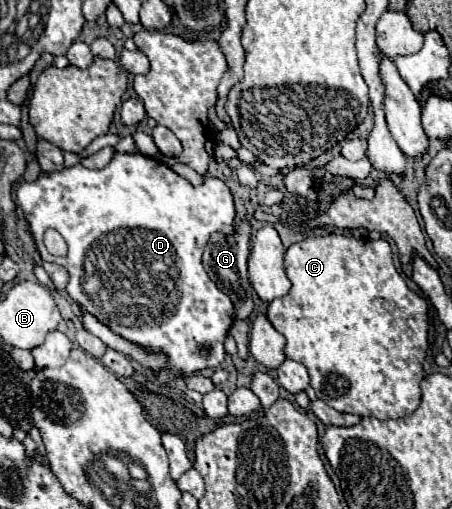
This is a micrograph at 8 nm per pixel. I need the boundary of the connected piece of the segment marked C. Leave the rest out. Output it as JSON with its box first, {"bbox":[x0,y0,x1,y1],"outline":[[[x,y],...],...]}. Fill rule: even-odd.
{"bbox":[267,233,427,419],"outline":[[[341,233],[315,235],[291,245],[285,253],[291,291],[269,303],[267,319],[287,339],[285,355],[307,367],[317,397],[341,413],[377,419],[411,415],[419,401],[427,343],[427,301],[413,293],[397,273],[385,239],[357,239]]]}

